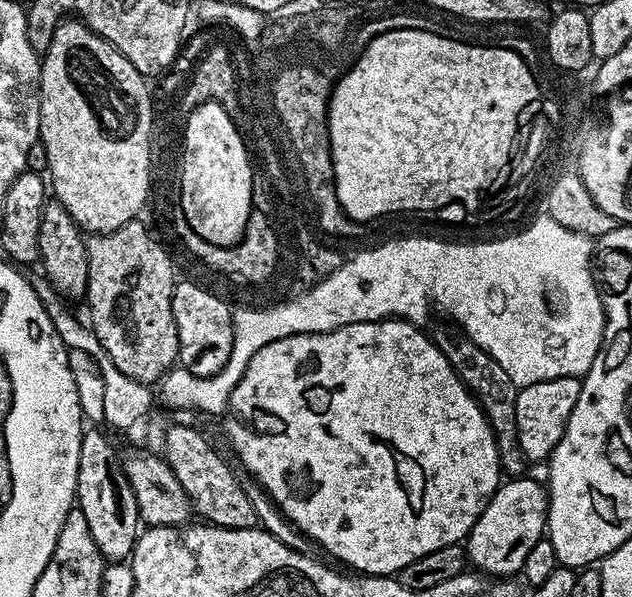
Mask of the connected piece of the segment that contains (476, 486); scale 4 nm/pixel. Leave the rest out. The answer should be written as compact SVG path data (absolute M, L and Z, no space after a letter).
M384 319L381 321L366 321L365 323L349 323L346 329L335 329L329 335L296 335L294 337L286 337L285 339L277 339L273 345L261 347L259 353L251 356L251 367L245 371L245 375L237 383L235 392L231 394L225 410L225 418L227 417L227 441L231 444L231 449L235 452L236 459L247 468L248 475L259 484L256 486L270 497L272 503L290 519L291 524L299 532L307 536L308 541L314 543L318 548L320 545L329 556L336 557L339 561L344 561L348 565L348 567L346 566L348 570L354 571L359 575L389 577L401 571L409 563L413 563L414 560L429 555L430 552L440 551L441 548L466 542L467 536L471 533L473 523L477 523L481 511L485 511L489 499L499 490L501 484L498 443L495 441L495 433L491 429L491 425L487 422L482 408L477 407L475 396L470 393L466 385L460 382L457 371L452 369L449 362L444 358L443 350L435 344L434 340L428 334L426 337L419 329L422 328L413 327L410 321Z

